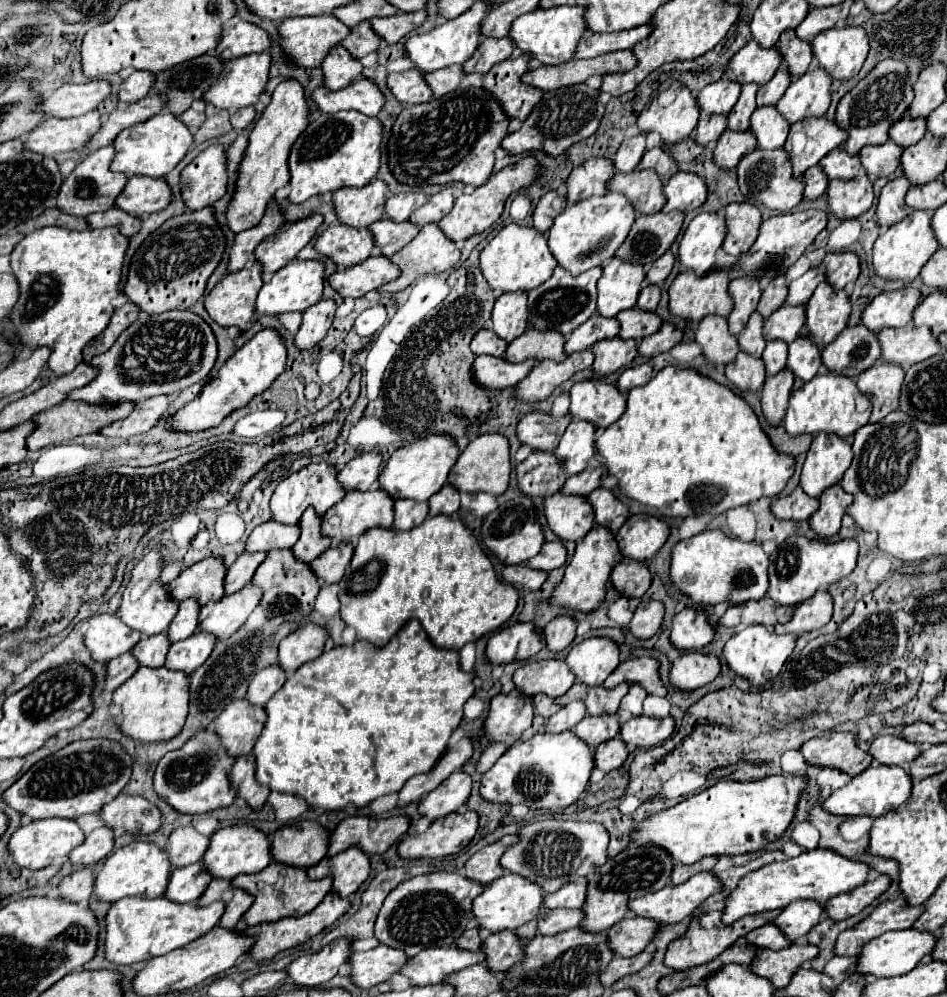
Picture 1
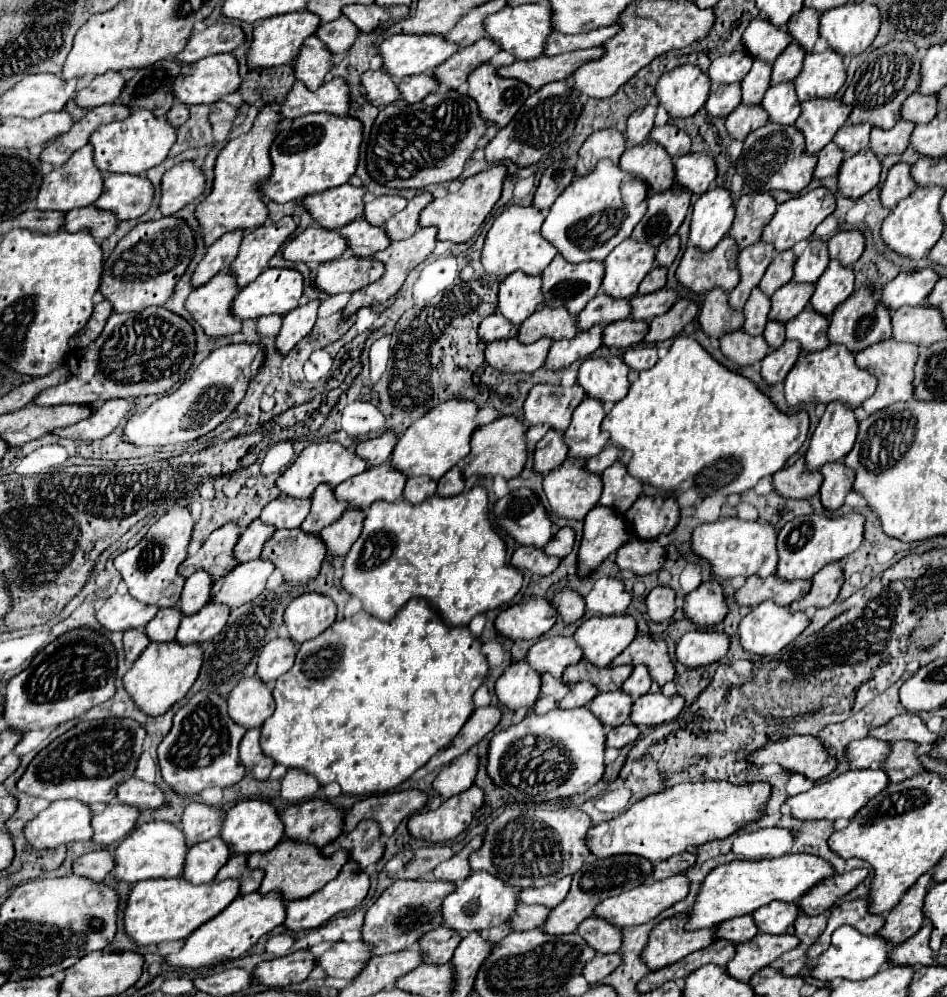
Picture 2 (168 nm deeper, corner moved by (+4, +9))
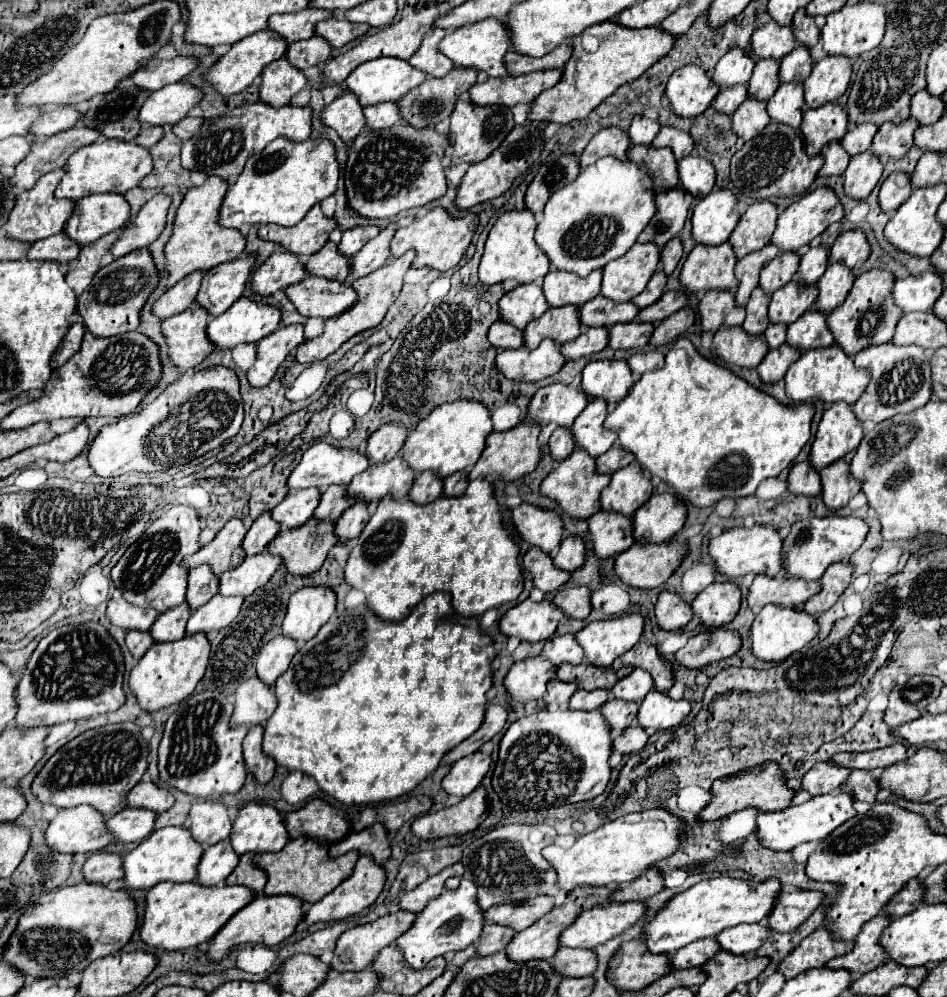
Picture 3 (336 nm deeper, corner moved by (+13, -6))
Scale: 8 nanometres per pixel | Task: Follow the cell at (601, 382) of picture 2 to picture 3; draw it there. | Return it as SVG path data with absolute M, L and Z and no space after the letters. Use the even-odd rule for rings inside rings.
M595 360L581 372L581 390L587 398L603 398L605 402L619 402L631 388L633 378L623 360Z

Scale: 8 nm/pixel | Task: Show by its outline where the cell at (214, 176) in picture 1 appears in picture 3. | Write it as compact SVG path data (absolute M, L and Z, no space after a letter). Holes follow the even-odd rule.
M155 194L137 214L133 222L125 226L119 240L111 246L115 258L125 256L137 248L149 246L167 224L167 210L171 206L169 194Z

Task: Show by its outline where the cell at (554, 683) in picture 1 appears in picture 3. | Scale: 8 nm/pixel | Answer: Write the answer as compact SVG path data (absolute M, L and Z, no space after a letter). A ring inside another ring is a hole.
M563 634L563 636L555 636L551 640L545 642L541 656L551 662L555 668L559 668L563 662L567 664L581 664L583 662L583 652L581 646L577 644L573 634Z

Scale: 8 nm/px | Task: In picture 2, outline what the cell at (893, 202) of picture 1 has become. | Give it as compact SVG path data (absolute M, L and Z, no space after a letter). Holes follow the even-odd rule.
M896 163L888 171L888 177L884 181L884 187L880 193L882 205L888 209L894 209L898 205L898 201L906 199L914 189L916 189L916 183L910 177L910 165L908 163Z

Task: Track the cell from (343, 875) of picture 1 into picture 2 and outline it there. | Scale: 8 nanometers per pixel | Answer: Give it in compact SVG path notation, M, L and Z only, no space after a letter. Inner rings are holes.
M360 821L358 827L350 833L342 833L338 839L322 847L324 855L332 855L338 849L348 849L350 859L354 859L362 869L376 863L384 855L384 845L380 843L382 831L378 829L376 821Z

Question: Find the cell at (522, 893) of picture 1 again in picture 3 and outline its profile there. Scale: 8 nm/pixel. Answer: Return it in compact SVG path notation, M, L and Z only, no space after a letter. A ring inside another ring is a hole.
M461 880L457 890L445 890L439 898L431 900L423 912L417 914L417 920L405 936L401 936L395 944L403 950L405 960L411 968L423 968L435 956L443 956L449 950L465 950L467 946L475 944L485 926L485 912L479 908L477 902L477 888L471 880Z

